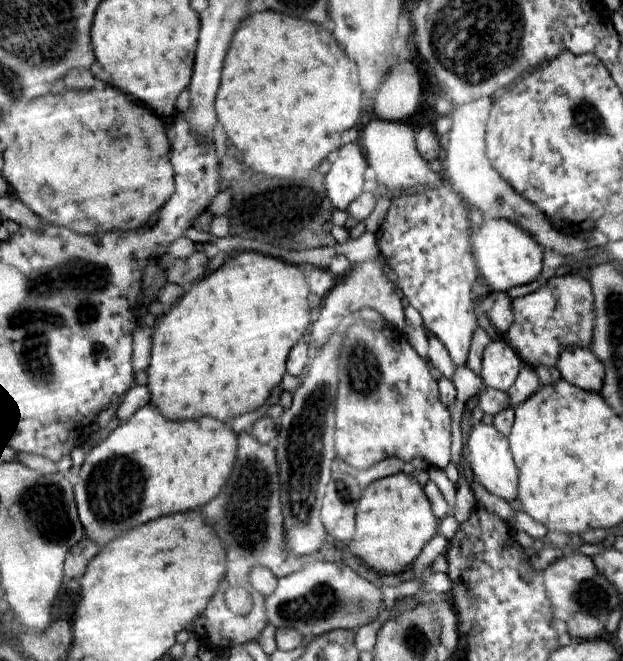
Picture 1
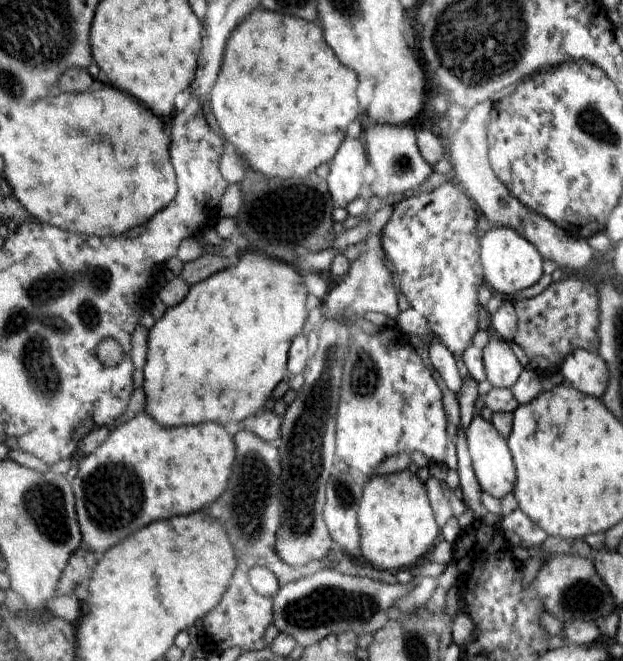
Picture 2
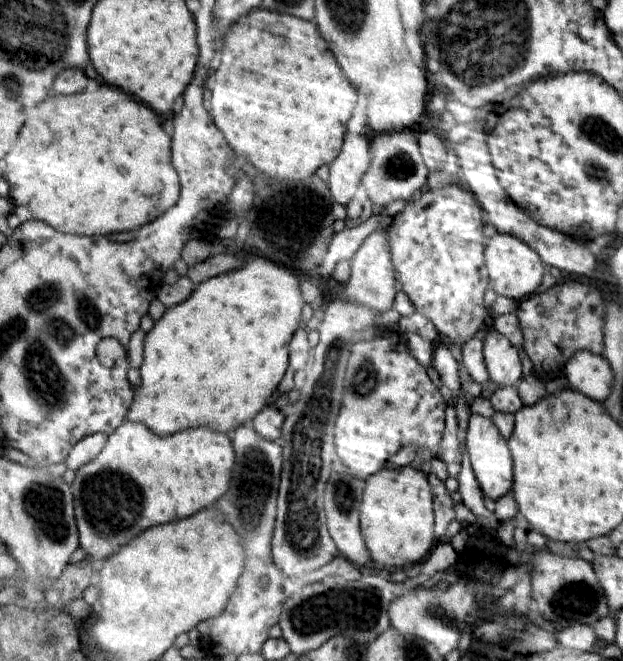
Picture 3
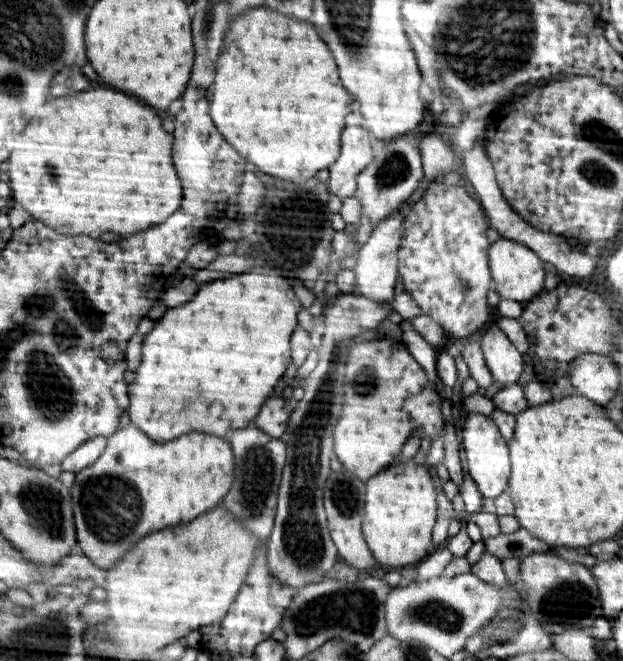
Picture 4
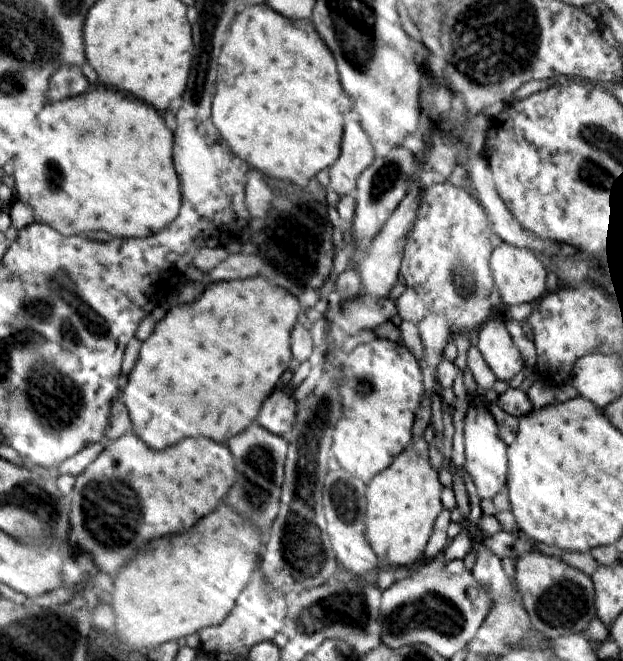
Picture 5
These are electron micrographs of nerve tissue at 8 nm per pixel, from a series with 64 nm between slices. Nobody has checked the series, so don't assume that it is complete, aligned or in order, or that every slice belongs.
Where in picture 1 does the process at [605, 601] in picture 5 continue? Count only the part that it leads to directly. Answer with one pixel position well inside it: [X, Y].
[622, 570]

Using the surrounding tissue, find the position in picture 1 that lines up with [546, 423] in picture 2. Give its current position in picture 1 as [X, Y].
[546, 423]

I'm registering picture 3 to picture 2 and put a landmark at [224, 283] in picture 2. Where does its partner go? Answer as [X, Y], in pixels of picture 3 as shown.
[224, 283]

